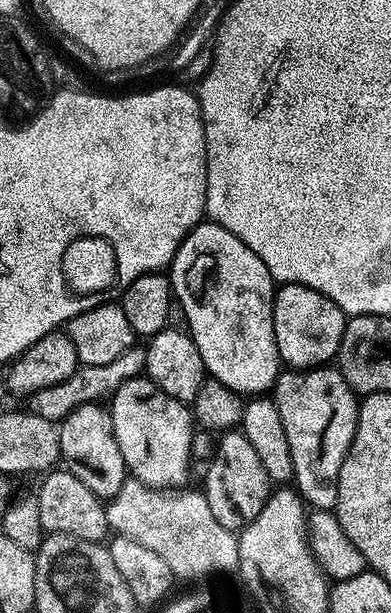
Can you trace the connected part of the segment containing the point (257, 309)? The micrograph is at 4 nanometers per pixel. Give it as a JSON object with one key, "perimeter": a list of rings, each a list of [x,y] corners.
{"perimeter":[[[202,220],[182,240],[182,244],[178,248],[170,267],[170,281],[172,283],[172,293],[178,303],[179,313],[181,310],[184,313],[185,320],[188,321],[188,326],[186,325],[187,333],[192,335],[194,344],[202,356],[205,371],[222,384],[226,384],[226,388],[230,388],[235,394],[241,396],[267,395],[275,387],[276,377],[282,372],[278,344],[274,340],[274,308],[272,307],[276,299],[278,286],[277,283],[272,281],[270,268],[266,268],[266,264],[262,264],[262,260],[258,260],[258,256],[254,256],[254,252],[250,252],[250,248],[246,248],[246,244],[242,244],[242,240],[238,240],[238,236],[234,236],[234,232],[226,232],[226,228],[222,228],[211,220]]]}

